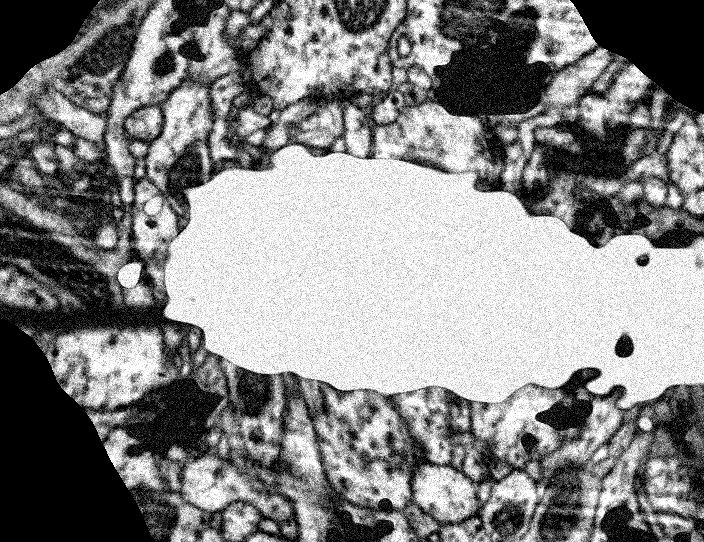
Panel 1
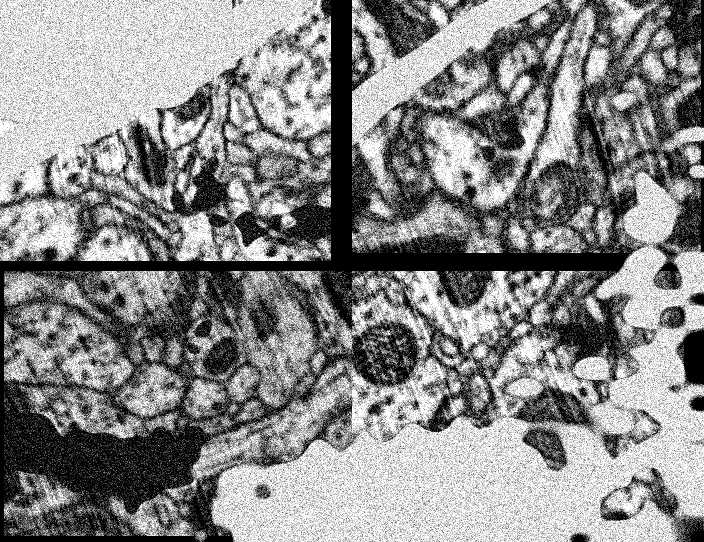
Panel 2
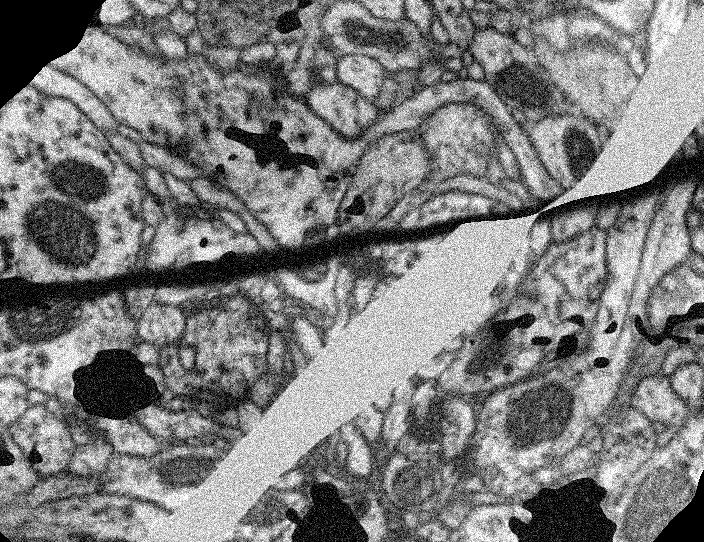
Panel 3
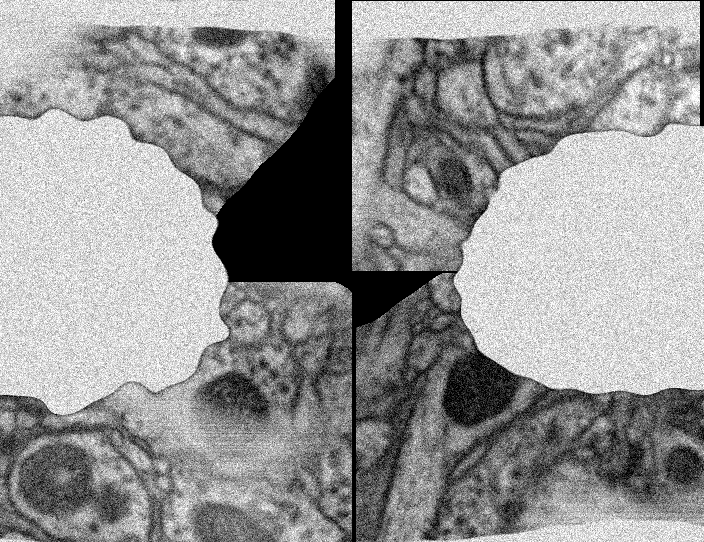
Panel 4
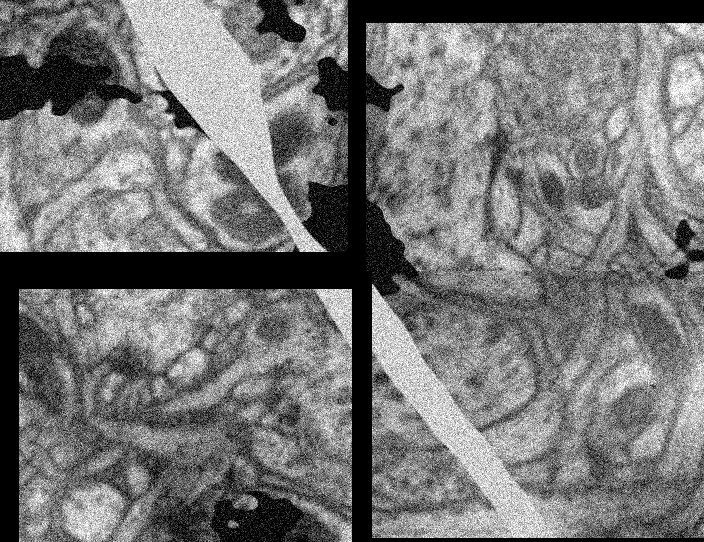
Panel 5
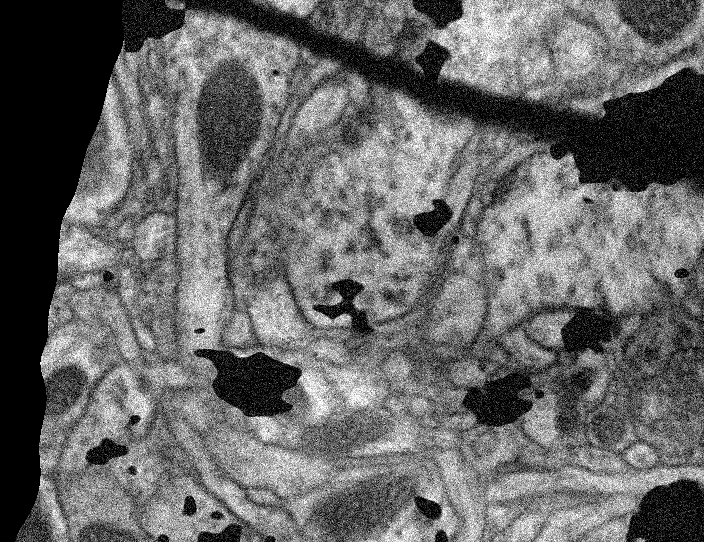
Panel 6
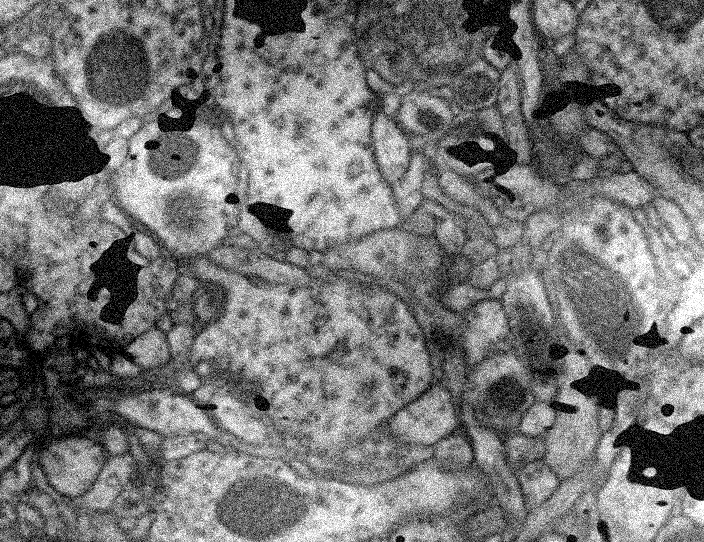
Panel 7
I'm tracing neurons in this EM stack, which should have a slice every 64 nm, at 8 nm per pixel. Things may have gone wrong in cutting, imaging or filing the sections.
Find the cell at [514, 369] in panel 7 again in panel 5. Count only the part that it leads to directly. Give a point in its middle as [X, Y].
[631, 398]

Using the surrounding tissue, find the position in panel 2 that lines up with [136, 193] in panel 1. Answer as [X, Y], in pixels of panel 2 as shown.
[408, 138]

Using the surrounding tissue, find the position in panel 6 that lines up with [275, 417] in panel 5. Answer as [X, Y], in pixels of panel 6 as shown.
[351, 119]

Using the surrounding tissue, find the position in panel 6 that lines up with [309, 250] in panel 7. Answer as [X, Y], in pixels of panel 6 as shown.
[477, 224]

